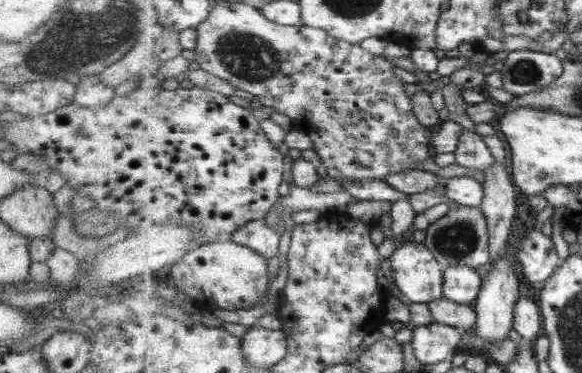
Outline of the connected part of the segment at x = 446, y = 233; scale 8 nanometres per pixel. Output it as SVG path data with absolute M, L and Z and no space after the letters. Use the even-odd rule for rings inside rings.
M463 206L450 209L447 217L441 217L426 230L426 240L423 244L444 268L458 265L479 268L493 263L490 253L488 220L481 208Z

